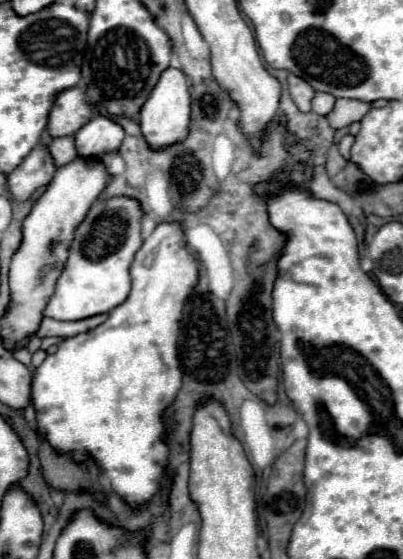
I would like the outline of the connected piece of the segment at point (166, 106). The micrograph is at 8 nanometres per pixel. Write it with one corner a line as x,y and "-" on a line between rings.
179,68
163,70
159,82
151,90
149,98
145,100
145,104
143,104
141,112
139,112
139,122
141,122
143,136
155,148
171,146
171,142
179,142
179,140
183,140
187,136
189,114
191,114
191,96
189,96
187,76

